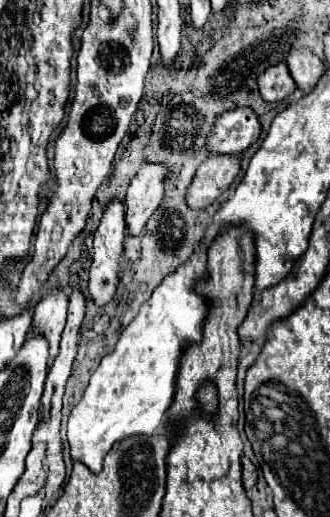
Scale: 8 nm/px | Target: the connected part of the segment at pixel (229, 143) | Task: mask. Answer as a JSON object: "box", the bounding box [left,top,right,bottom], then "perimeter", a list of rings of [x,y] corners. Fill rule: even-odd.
{"box":[208,107,262,153],"perimeter":[[[238,107],[226,111],[216,119],[216,127],[210,133],[208,147],[220,153],[244,153],[252,143],[260,139],[262,125],[258,115],[250,107]]]}

